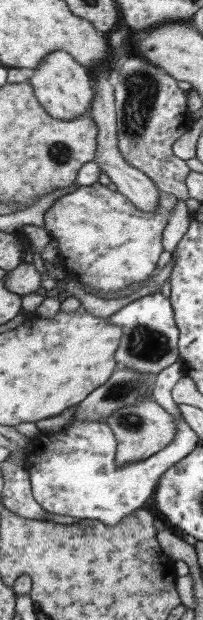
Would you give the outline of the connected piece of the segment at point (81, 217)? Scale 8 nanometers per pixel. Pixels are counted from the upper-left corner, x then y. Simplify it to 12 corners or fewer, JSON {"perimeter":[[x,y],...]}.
{"perimeter":[[99,182],[43,223],[77,283],[111,299],[163,251],[174,196],[137,210]]}

